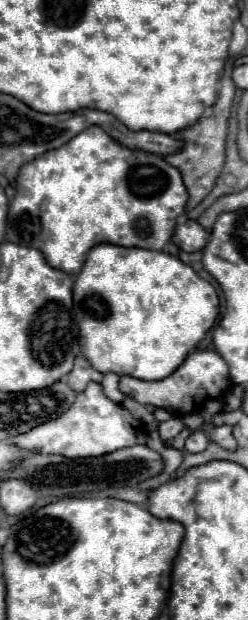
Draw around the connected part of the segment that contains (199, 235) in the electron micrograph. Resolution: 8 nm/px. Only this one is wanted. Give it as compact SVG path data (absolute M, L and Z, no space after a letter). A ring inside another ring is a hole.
M186 220L176 228L176 244L184 252L198 252L206 246L206 242L208 232L196 220Z

